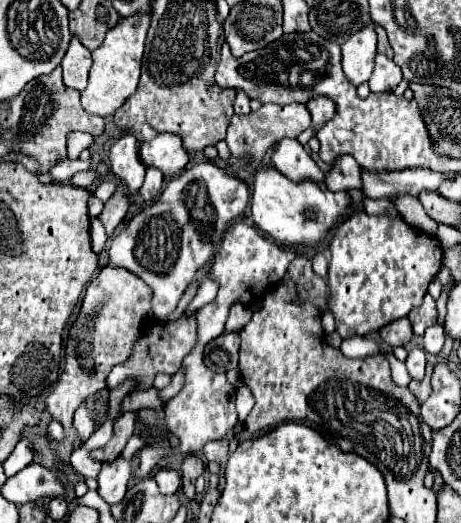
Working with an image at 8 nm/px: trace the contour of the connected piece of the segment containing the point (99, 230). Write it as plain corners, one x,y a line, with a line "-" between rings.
93,217
91,219
91,245
93,245
93,251
95,253
101,253
105,249
105,243
107,243
107,233
105,233
105,227
101,223
99,217

